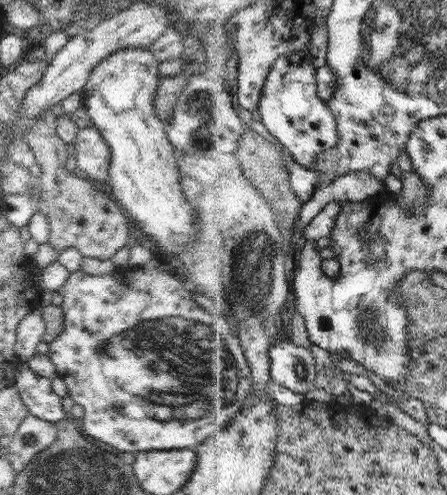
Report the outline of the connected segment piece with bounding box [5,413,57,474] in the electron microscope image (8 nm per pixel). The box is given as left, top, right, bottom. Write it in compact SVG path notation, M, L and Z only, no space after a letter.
M28 413L28 416L20 423L18 430L5 441L8 446L6 457L12 470L16 474L24 470L32 462L31 458L48 448L56 437L57 428L54 423Z

